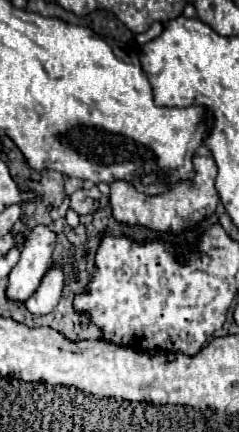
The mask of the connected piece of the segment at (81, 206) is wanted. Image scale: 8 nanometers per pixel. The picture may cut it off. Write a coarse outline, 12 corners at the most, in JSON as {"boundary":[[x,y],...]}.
{"boundary":[[98,187],[78,189],[70,195],[70,209],[78,215],[108,205]]}

